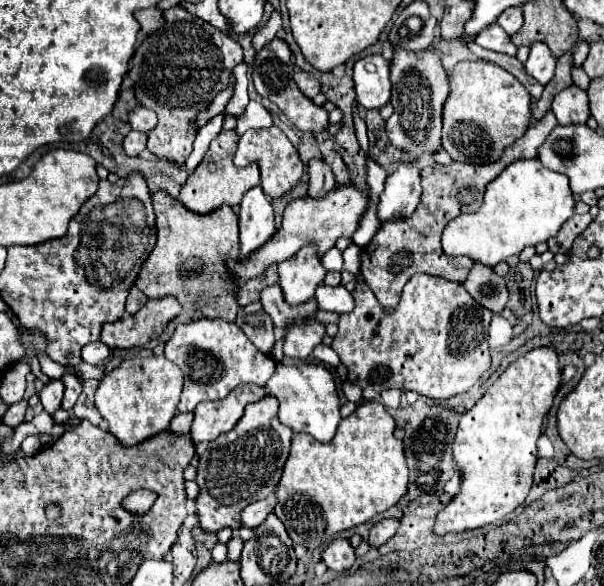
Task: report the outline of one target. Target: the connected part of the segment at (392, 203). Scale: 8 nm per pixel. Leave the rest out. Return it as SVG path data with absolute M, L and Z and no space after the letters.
M399 162L397 168L387 176L385 188L379 196L377 218L379 224L407 218L415 212L421 198L421 170L415 164Z

